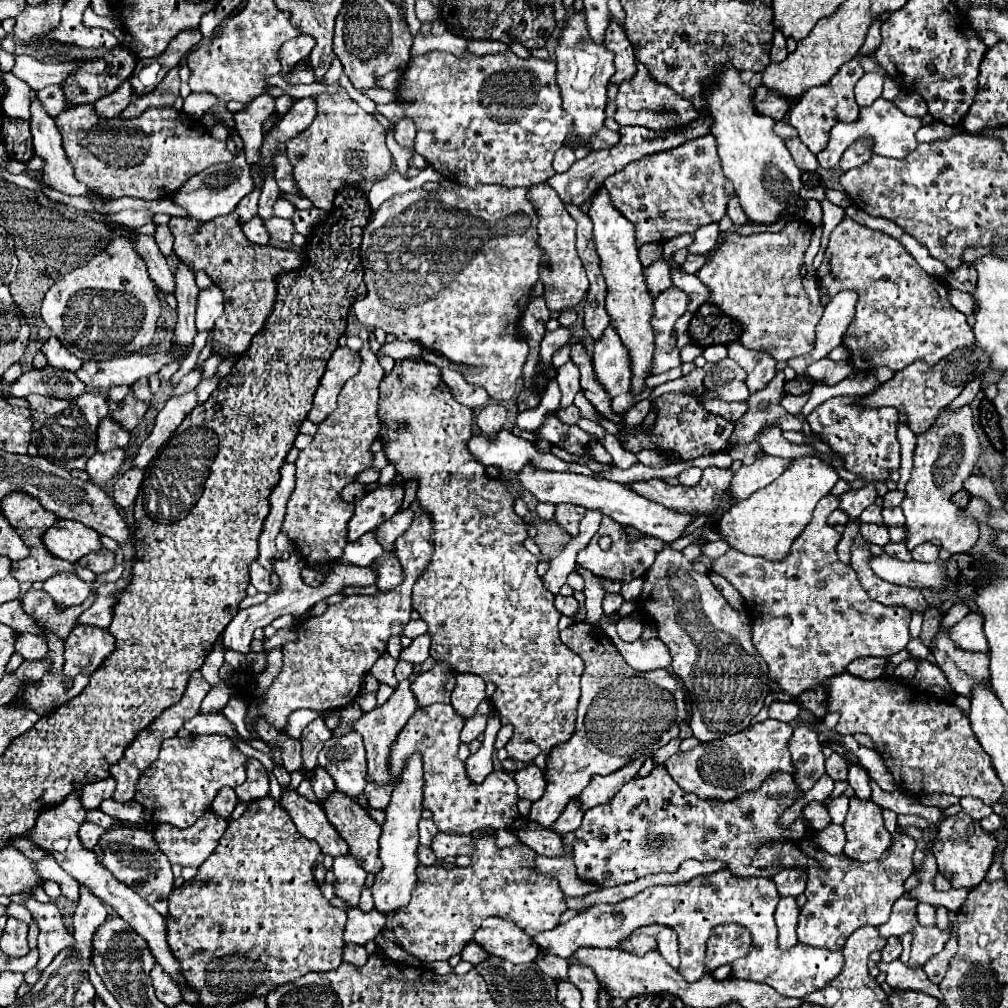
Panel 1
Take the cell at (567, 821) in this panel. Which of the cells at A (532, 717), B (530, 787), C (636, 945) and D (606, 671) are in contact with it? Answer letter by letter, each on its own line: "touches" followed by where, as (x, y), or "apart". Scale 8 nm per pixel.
A: apart
B: apart
C: apart
D: touches (560, 813)

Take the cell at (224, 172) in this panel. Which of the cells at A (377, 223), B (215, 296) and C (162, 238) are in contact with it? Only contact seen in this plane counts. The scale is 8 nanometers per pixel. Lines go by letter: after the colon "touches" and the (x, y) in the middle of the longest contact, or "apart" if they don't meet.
A: apart
B: apart
C: apart

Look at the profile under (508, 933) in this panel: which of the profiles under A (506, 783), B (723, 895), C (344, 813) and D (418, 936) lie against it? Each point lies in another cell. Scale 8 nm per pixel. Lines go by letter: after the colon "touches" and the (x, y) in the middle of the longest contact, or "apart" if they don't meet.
A: apart
B: touches (536, 943)
C: apart
D: touches (504, 919)

